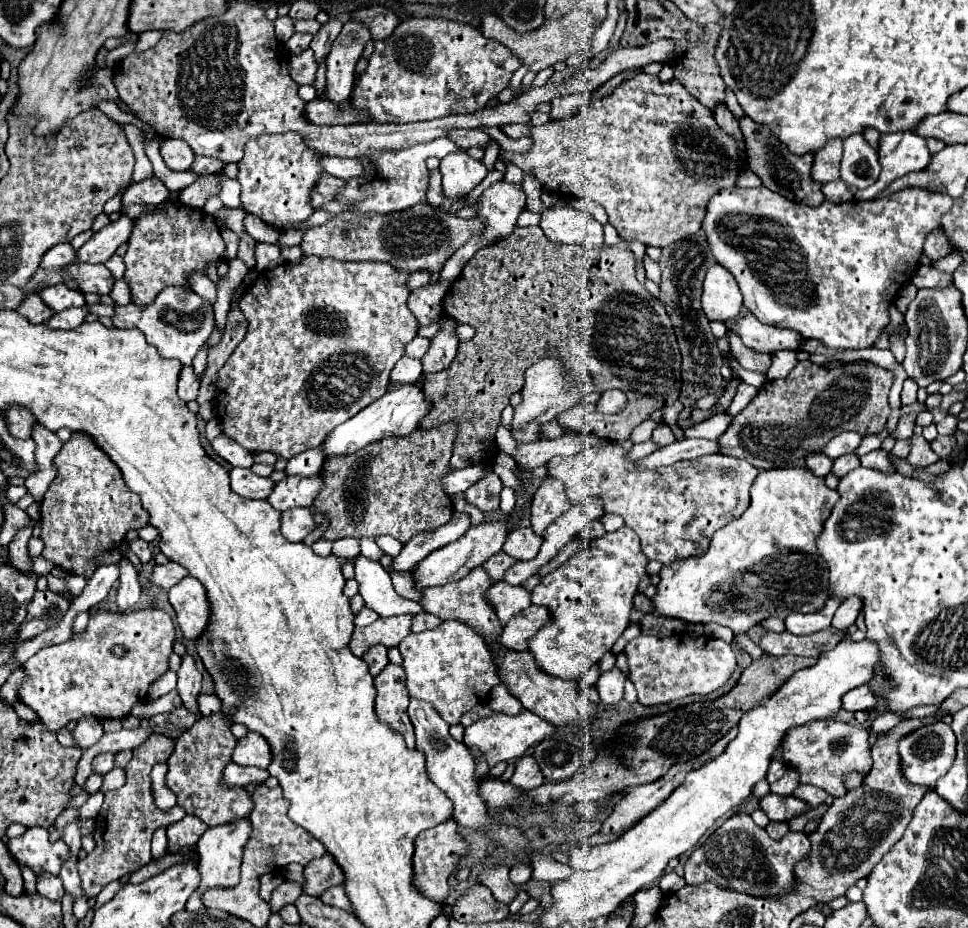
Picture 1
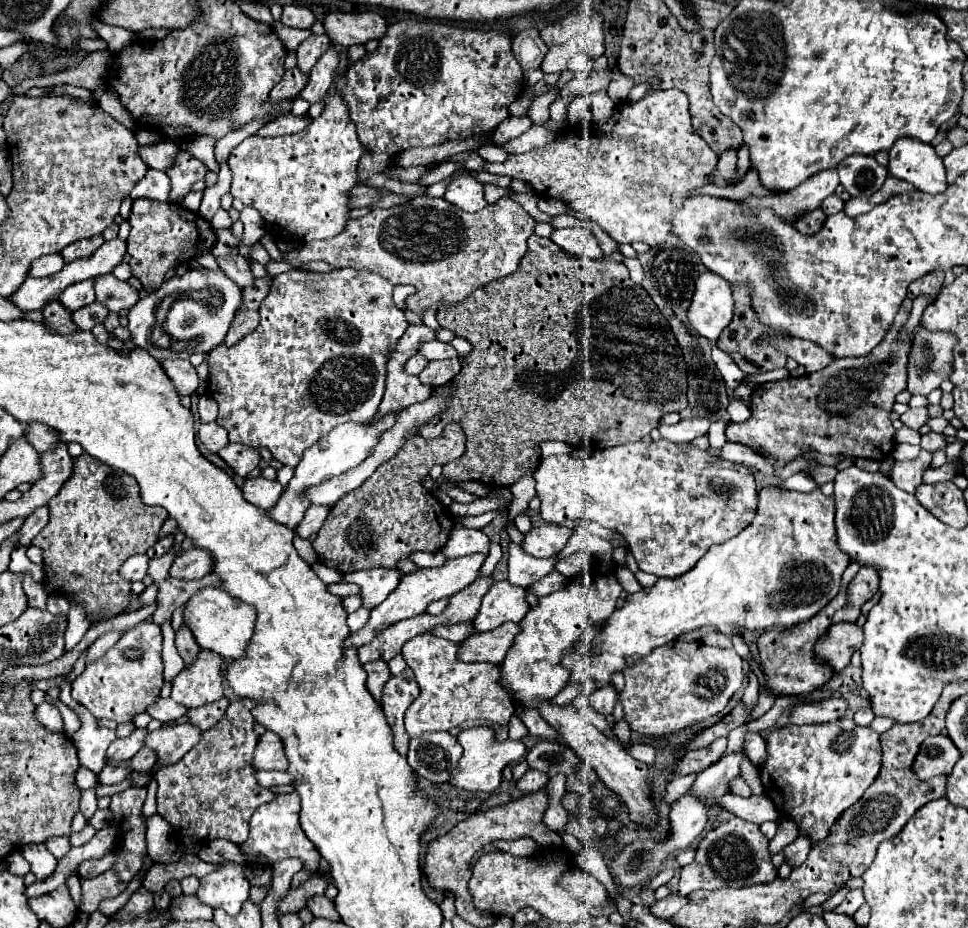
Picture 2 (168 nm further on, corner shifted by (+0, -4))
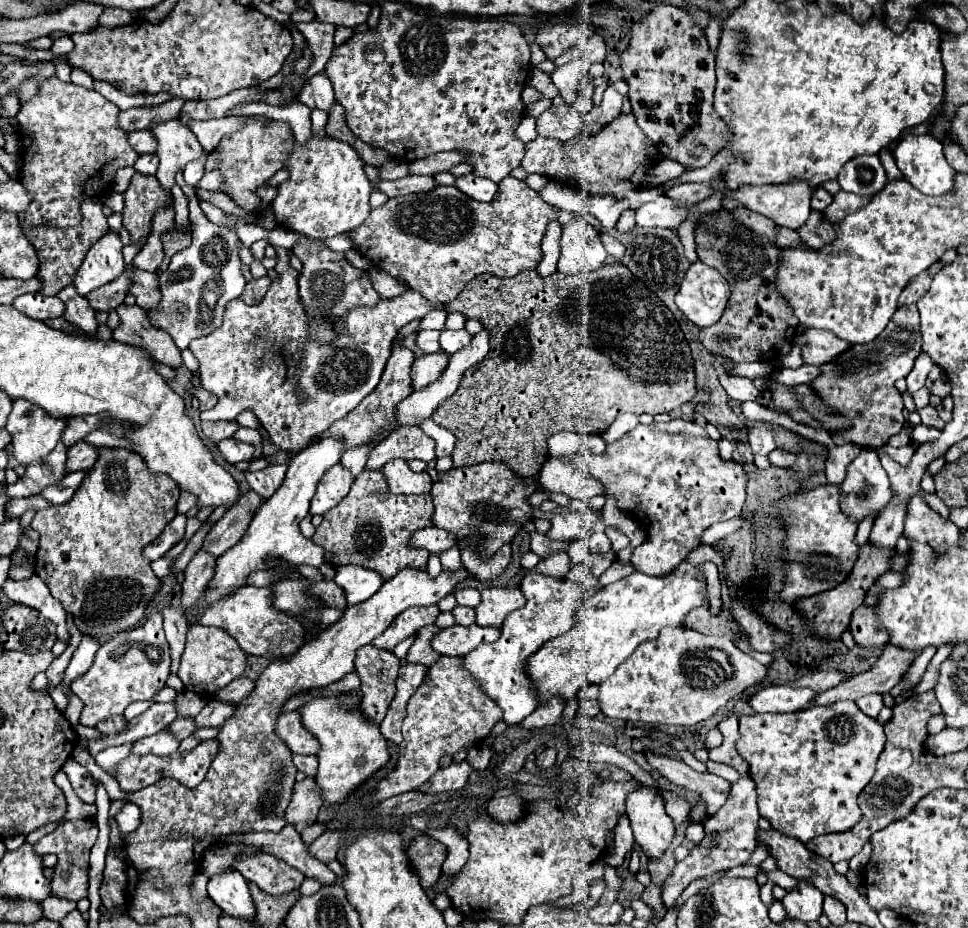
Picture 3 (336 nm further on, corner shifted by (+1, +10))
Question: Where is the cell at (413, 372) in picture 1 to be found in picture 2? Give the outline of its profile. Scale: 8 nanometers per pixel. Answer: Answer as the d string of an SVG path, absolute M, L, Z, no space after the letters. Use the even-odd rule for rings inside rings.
M415 354L413 358L409 358L409 364L405 366L405 370L407 370L409 374L415 374L415 376L417 376L417 374L419 374L419 372L421 372L421 370L427 366L427 364L429 364L429 360L427 360L425 356Z

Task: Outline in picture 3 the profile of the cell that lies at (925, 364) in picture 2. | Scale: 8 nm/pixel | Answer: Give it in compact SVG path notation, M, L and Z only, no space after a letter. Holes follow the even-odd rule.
M922 352L922 354L916 358L916 362L914 362L914 368L912 368L910 376L906 378L906 382L908 382L908 392L910 392L910 394L914 394L918 388L924 386L924 382L926 382L926 378L928 378L928 374L930 374L932 368L934 368L934 360L932 360L926 352Z

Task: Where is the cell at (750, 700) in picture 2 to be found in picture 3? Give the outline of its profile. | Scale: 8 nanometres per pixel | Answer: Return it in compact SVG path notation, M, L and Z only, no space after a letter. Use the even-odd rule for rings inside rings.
M834 702L828 706L812 706L792 714L740 714L738 752L750 764L750 776L758 790L758 810L770 820L772 828L808 842L822 834L844 832L858 824L858 794L872 780L876 760L884 750L884 730L876 718L866 716L854 702Z

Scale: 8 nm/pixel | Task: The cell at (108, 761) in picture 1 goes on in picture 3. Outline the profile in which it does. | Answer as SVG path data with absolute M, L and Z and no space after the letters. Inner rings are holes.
M174 702L168 704L154 704L144 714L132 718L126 728L118 734L110 734L102 740L102 746L120 746L120 744L132 744L140 738L152 736L160 730L164 730L172 720L176 718Z

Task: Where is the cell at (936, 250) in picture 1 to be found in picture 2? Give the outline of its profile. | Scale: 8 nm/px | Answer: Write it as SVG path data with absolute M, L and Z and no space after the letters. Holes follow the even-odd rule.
M933 272L933 274L925 274L925 278L919 278L917 282L913 282L913 286L909 286L909 298L917 298L917 296L937 296L939 290L943 286L943 272Z

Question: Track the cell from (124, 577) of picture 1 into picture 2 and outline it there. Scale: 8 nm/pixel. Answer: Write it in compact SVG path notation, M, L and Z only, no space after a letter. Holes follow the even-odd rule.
M109 632L109 634L103 634L101 638L97 638L97 642L87 650L87 656L85 656L85 662L91 664L95 660L99 660L117 640L119 640L121 632Z

